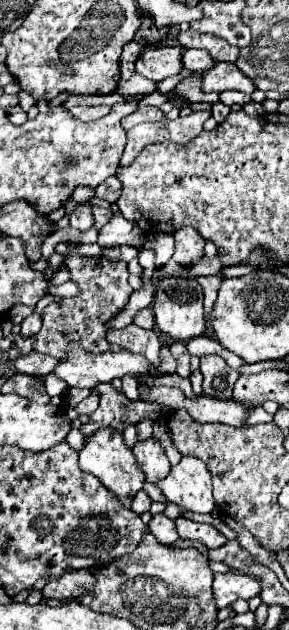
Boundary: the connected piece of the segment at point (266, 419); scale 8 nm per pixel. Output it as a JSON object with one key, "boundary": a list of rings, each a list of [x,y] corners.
{"boundary":[[[254,407],[252,408],[249,413],[248,417],[246,418],[247,425],[257,425],[260,423],[269,423],[273,421],[273,415],[270,415],[262,407]]]}

